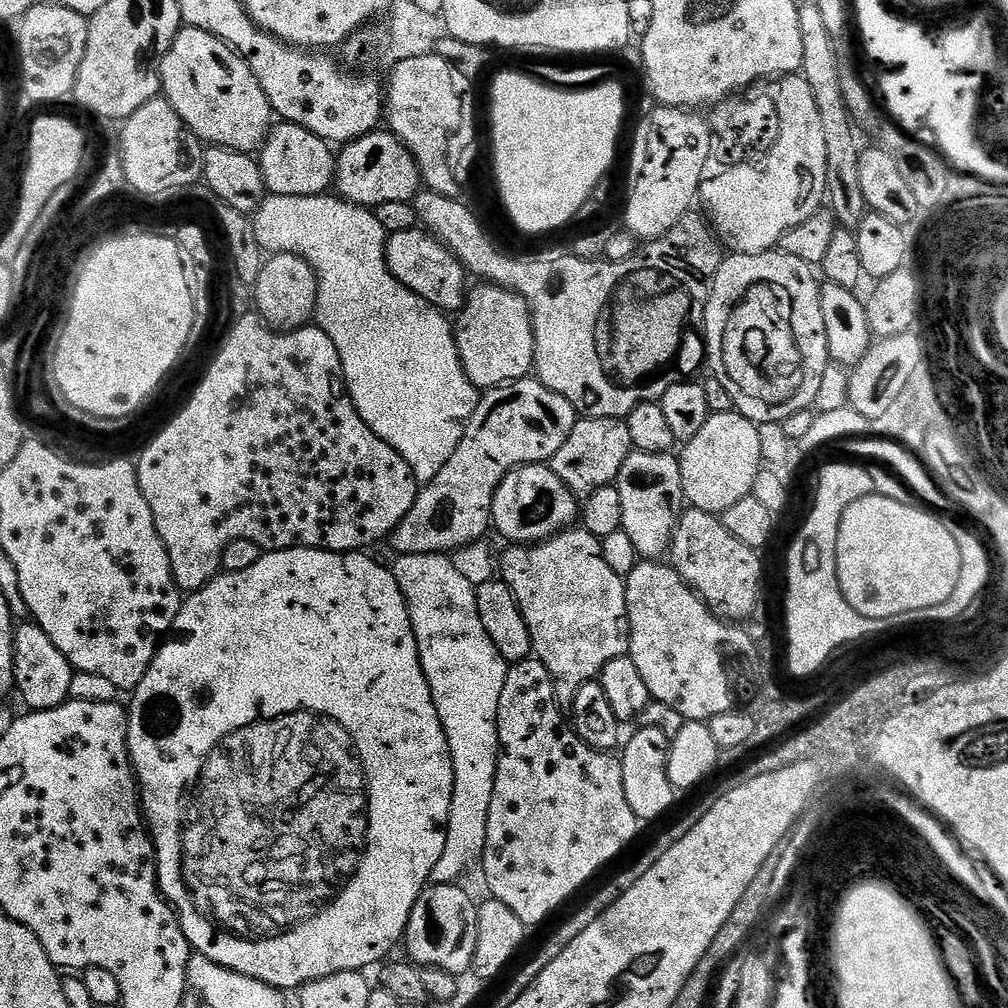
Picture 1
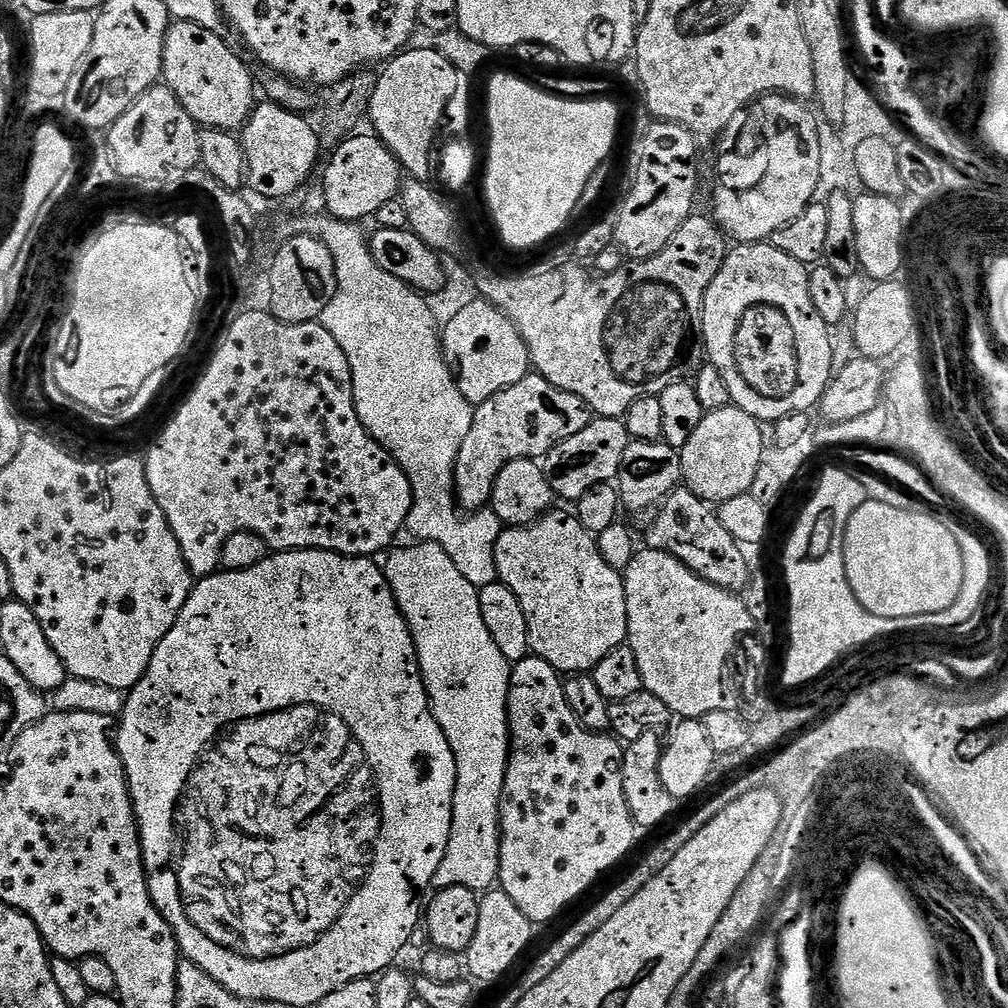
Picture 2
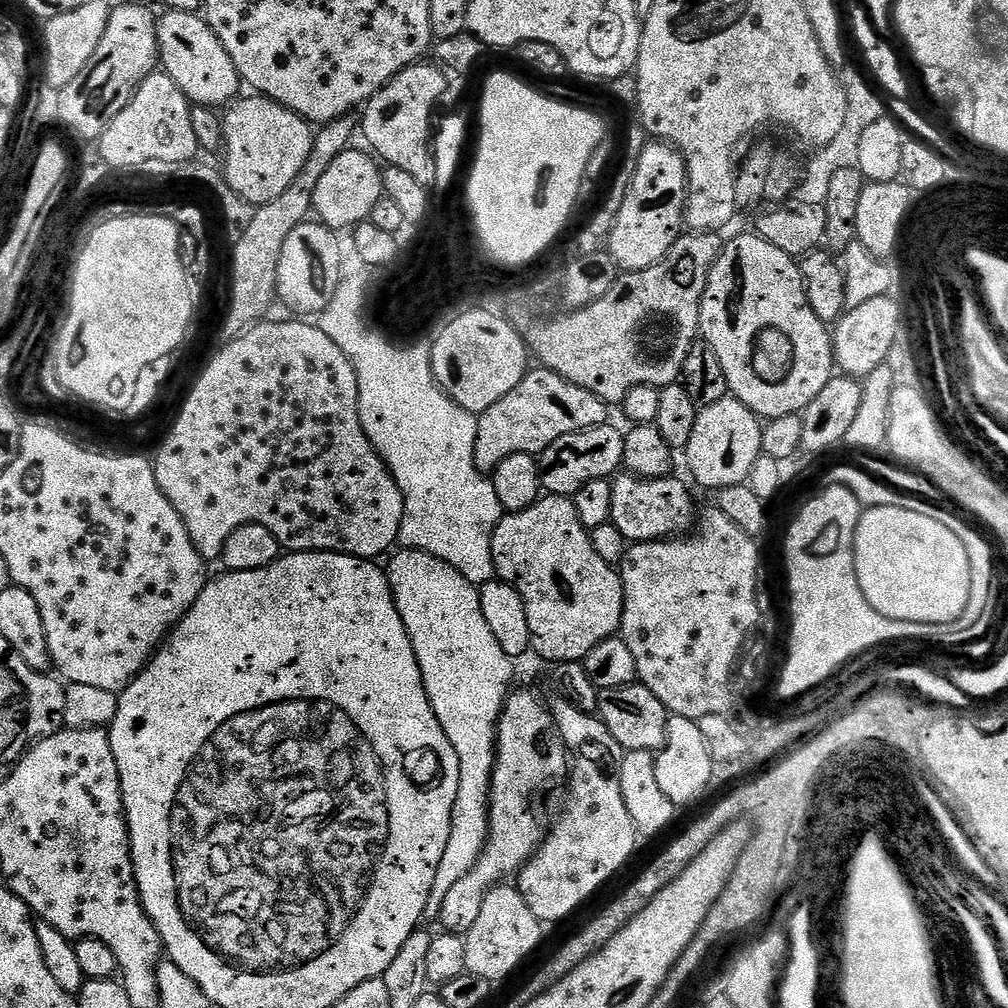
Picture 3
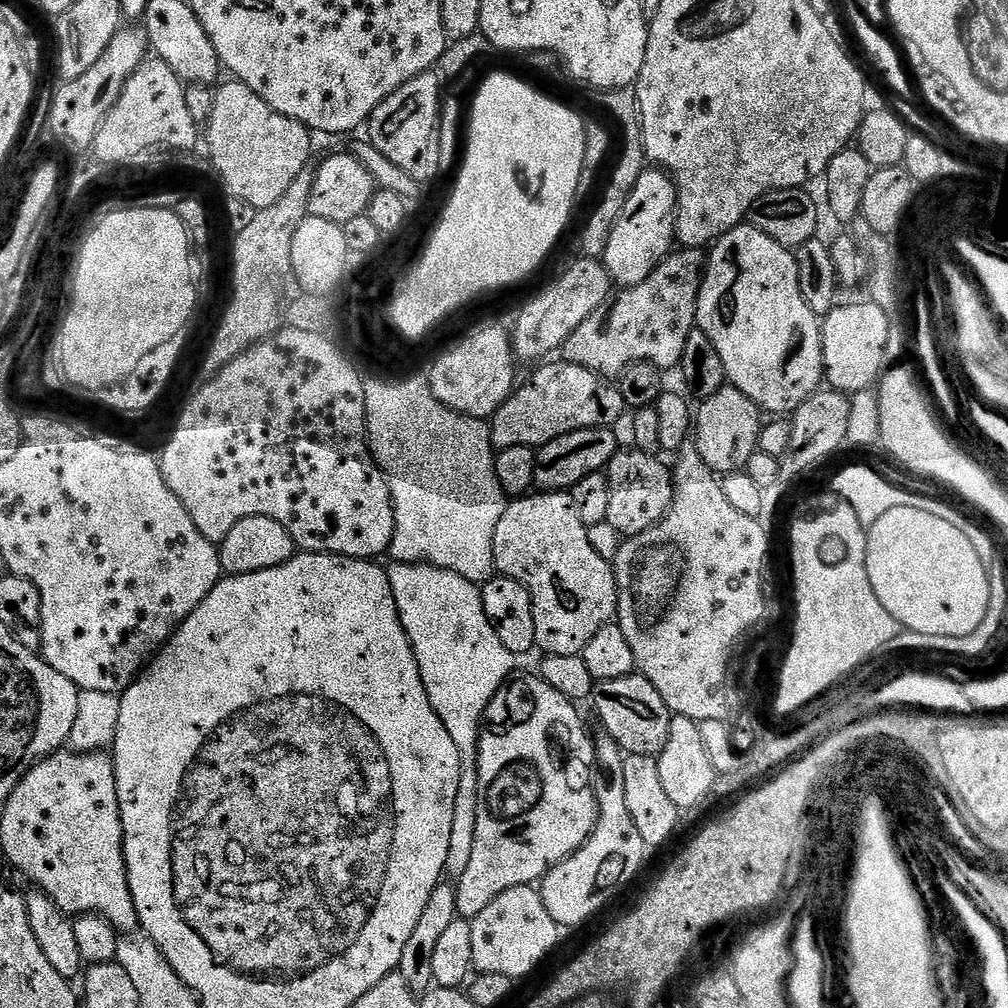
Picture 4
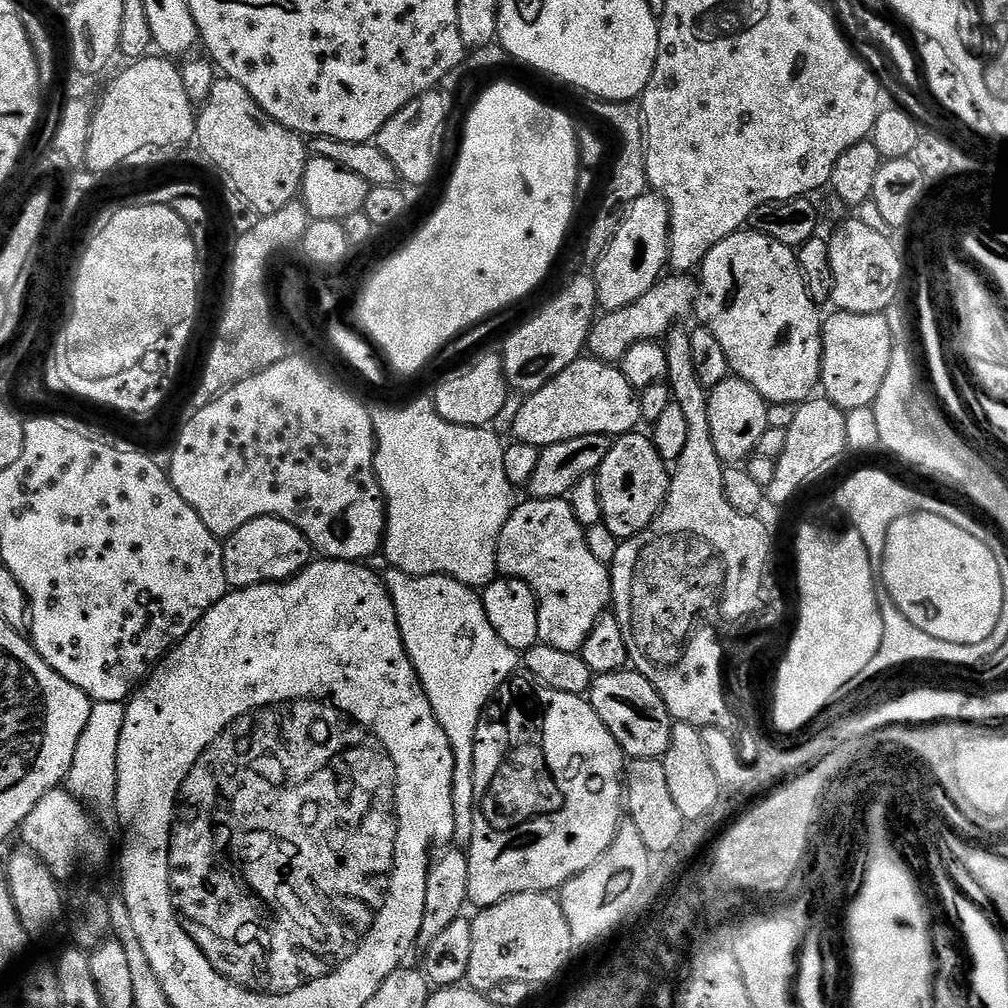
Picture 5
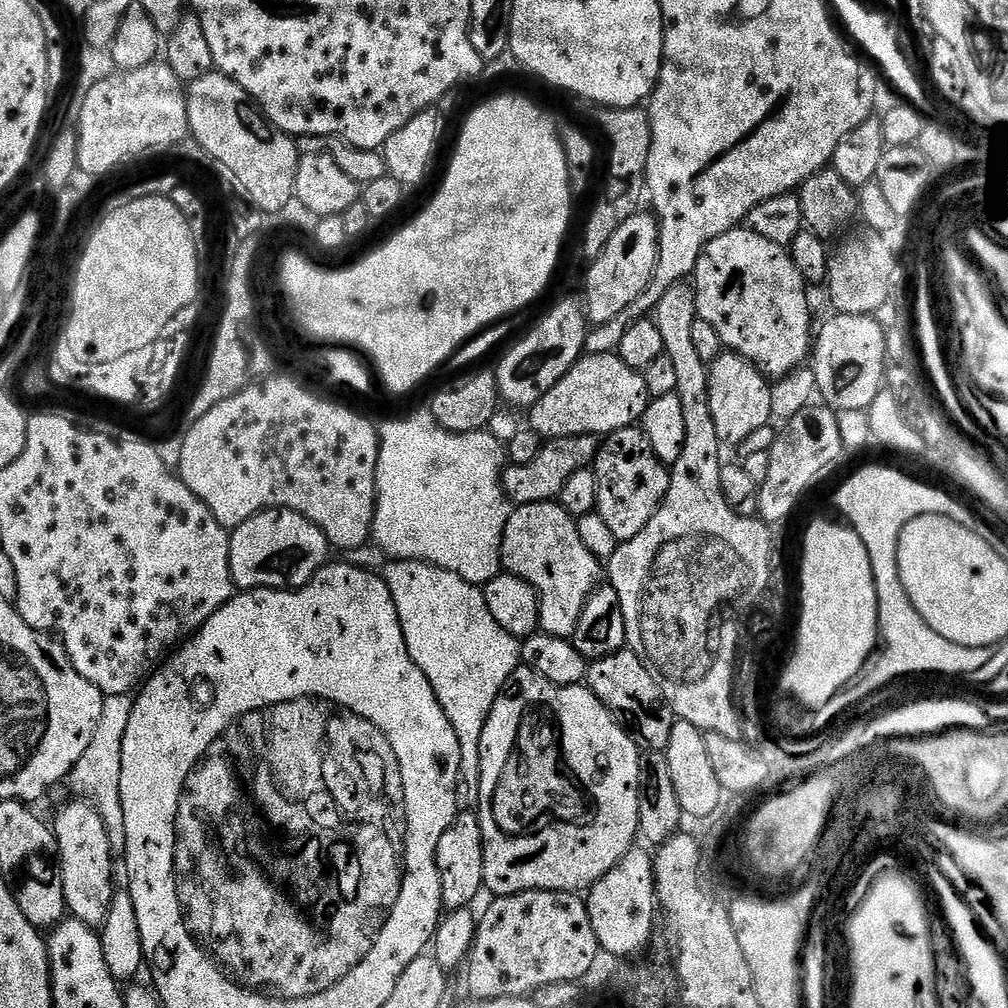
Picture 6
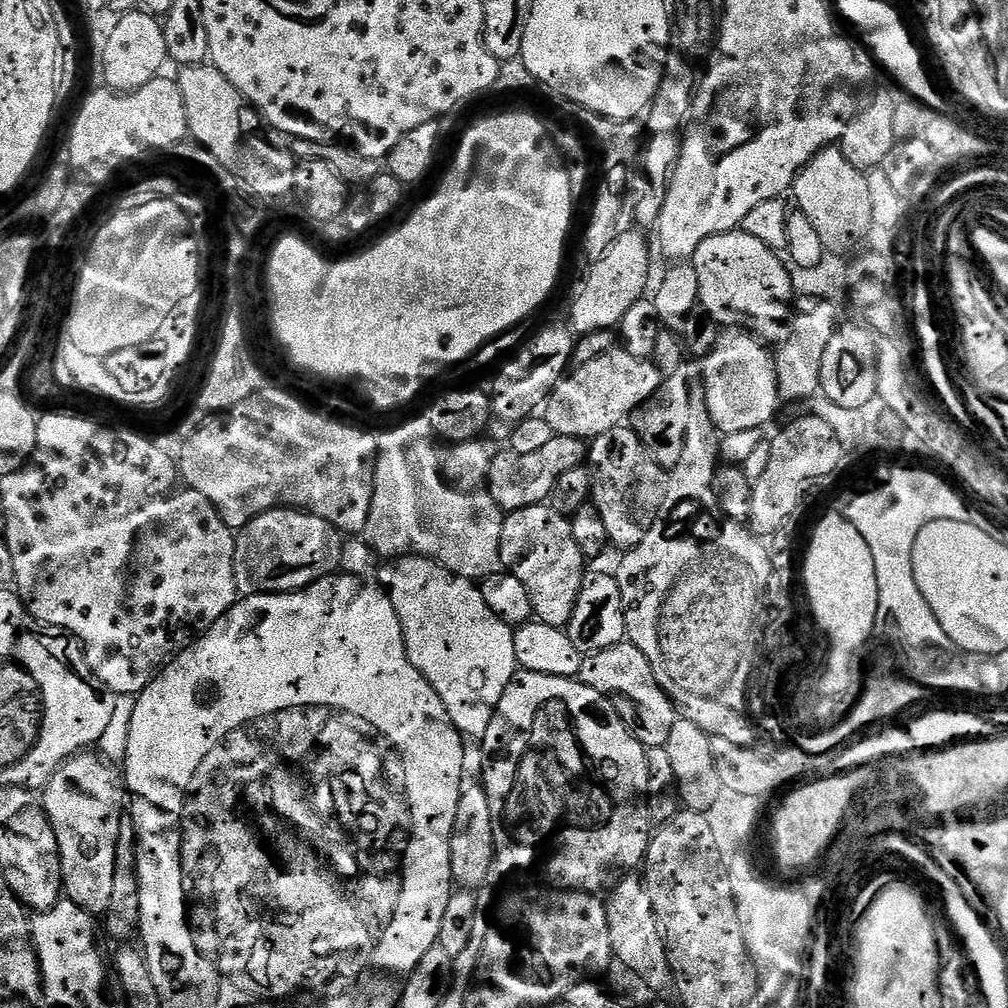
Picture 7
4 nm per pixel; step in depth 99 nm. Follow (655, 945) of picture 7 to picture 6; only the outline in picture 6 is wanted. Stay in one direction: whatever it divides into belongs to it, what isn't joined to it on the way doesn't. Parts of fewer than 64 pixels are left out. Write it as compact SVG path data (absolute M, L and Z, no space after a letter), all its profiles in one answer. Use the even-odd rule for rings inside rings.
M633 846L627 854L614 866L614 870L607 872L603 878L590 889L586 896L590 922L594 934L598 938L601 949L609 951L619 958L632 958L635 952L647 949L652 937L656 912L658 916L658 901L656 899L656 874L654 871L654 856L651 851L640 846Z

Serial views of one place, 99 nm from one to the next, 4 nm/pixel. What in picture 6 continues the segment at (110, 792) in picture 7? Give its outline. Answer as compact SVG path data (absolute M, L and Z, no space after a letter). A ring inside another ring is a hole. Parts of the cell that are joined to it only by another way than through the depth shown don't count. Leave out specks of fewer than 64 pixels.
M88 802L68 804L56 816L54 831L60 847L60 873L71 919L100 930L110 914L114 893L110 838L98 810Z

